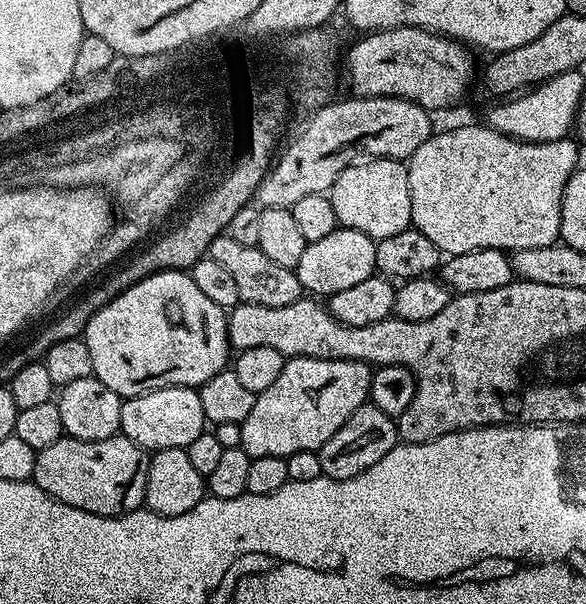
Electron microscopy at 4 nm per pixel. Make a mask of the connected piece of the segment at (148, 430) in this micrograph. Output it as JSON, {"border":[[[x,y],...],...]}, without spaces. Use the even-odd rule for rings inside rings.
{"border":[[[155,388],[140,396],[126,397],[121,406],[119,432],[151,454],[170,448],[187,449],[204,430],[201,398],[194,388]]]}

